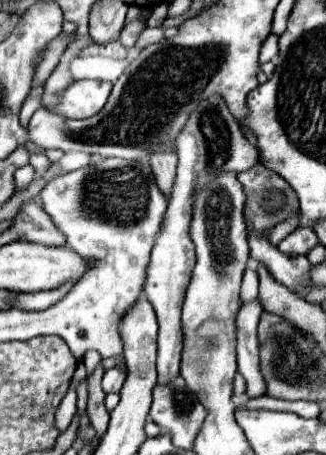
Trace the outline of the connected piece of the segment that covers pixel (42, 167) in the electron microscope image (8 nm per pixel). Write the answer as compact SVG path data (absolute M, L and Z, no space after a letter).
M38 153L38 155L32 155L32 157L30 157L30 165L34 167L36 175L42 175L42 173L46 171L46 167L50 167L50 161L48 161L46 155Z

